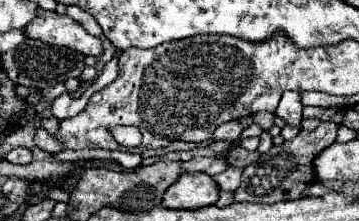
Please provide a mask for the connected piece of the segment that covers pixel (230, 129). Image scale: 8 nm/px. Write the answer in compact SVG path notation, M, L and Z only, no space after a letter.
M243 117L243 119L237 119L237 121L229 121L229 123L223 123L215 129L213 133L213 139L219 141L219 139L229 139L229 141L235 141L239 137L239 133L249 127L253 123L251 117Z

